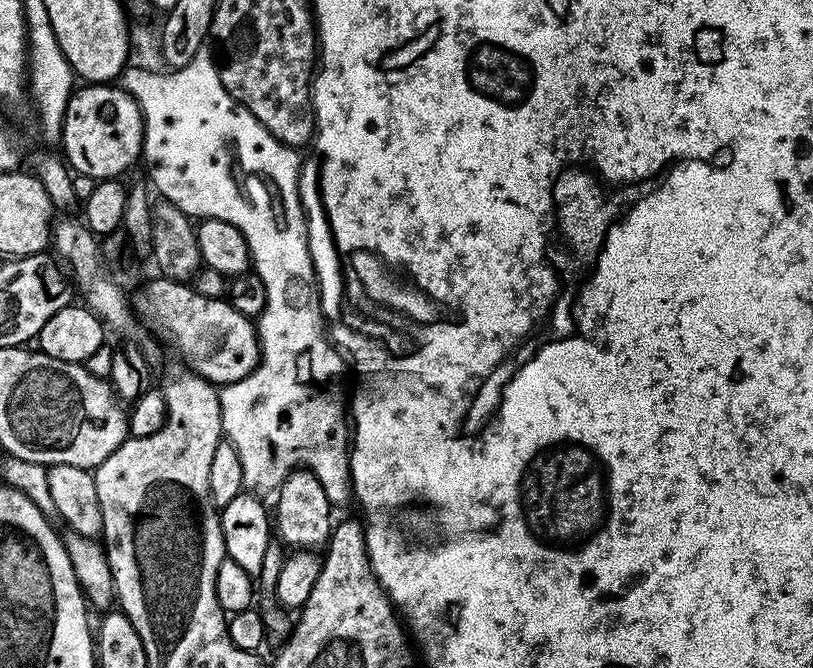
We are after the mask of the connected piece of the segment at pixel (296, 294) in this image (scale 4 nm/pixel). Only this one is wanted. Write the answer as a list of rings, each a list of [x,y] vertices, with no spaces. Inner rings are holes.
[[[201,50],[198,55],[184,68],[175,70],[163,70],[164,72],[151,72],[148,68],[125,67],[118,77],[119,87],[135,96],[140,104],[140,112],[144,115],[144,150],[142,153],[142,164],[148,167],[146,173],[151,187],[160,191],[159,195],[169,200],[191,218],[218,218],[234,225],[246,238],[246,246],[252,255],[251,267],[260,276],[261,284],[265,288],[265,304],[258,319],[255,321],[256,335],[260,337],[260,363],[246,378],[242,378],[233,384],[225,384],[219,389],[220,393],[220,426],[223,435],[238,450],[238,458],[244,468],[245,481],[260,480],[263,476],[276,476],[280,478],[285,475],[286,470],[295,469],[297,466],[308,469],[322,482],[322,490],[326,490],[326,498],[334,506],[340,506],[350,500],[350,473],[348,470],[348,458],[350,455],[350,424],[346,419],[346,392],[340,385],[340,362],[344,360],[339,348],[332,343],[326,335],[326,321],[320,315],[320,289],[316,287],[316,271],[312,265],[312,259],[308,253],[308,221],[304,219],[304,207],[300,204],[300,165],[302,156],[297,149],[291,148],[289,144],[283,144],[246,106],[239,104],[236,99],[222,86],[220,69],[213,53]]]

